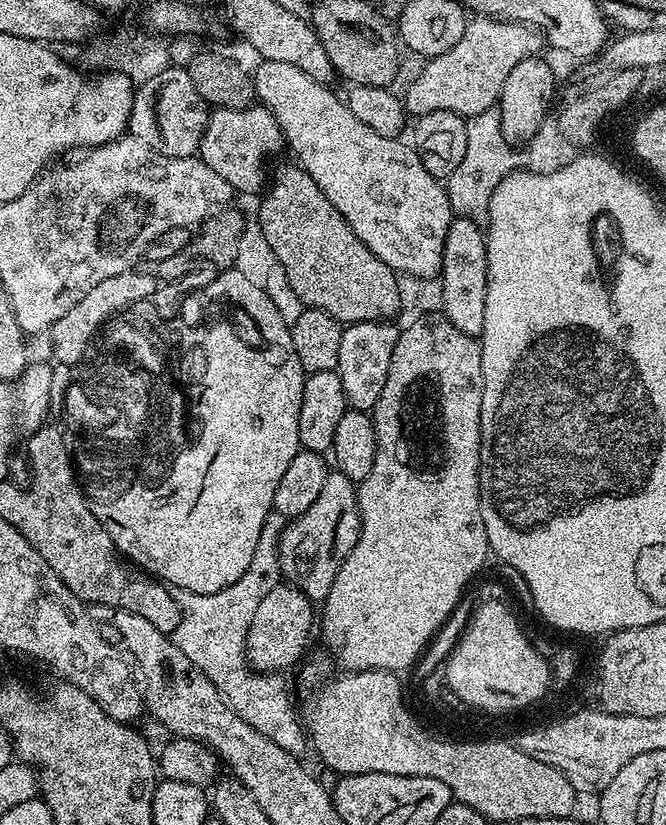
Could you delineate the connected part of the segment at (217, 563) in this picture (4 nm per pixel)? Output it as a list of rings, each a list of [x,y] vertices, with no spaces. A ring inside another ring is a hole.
[[[224,270],[217,280],[200,288],[196,296],[183,296],[179,287],[172,286],[169,292],[157,291],[154,300],[160,303],[160,328],[114,328],[112,323],[119,320],[127,322],[128,314],[112,308],[96,323],[96,328],[88,332],[88,340],[84,340],[84,348],[80,352],[72,352],[72,348],[64,348],[60,340],[50,340],[52,352],[64,366],[81,366],[76,380],[79,383],[72,392],[64,396],[64,438],[68,441],[68,450],[72,454],[72,463],[82,477],[83,487],[92,505],[92,512],[102,522],[102,526],[110,534],[117,552],[127,558],[135,567],[153,575],[157,580],[179,590],[185,588],[194,594],[218,594],[218,590],[226,590],[226,586],[234,586],[246,574],[250,566],[250,558],[254,558],[254,550],[258,550],[258,534],[262,534],[262,526],[269,512],[273,511],[274,490],[278,490],[278,482],[282,474],[286,474],[294,454],[301,451],[298,438],[298,414],[302,410],[302,390],[304,389],[304,368],[298,362],[298,354],[294,354],[292,330],[289,324],[278,314],[274,302],[265,294],[263,287],[254,285],[245,275],[235,270]],[[251,328],[264,328],[265,348],[255,348],[244,337],[244,332]]]

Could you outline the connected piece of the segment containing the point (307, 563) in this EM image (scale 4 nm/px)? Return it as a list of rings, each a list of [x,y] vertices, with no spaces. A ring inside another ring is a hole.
[[[338,470],[329,471],[322,491],[318,493],[318,499],[310,506],[310,510],[306,510],[306,514],[301,516],[291,517],[280,535],[278,558],[281,577],[302,590],[302,594],[306,594],[314,602],[322,602],[328,597],[342,557],[350,554],[352,545],[358,542],[360,529],[357,521],[353,517],[351,520],[344,516],[344,512],[356,512],[356,490],[357,485],[346,478],[346,474]],[[336,544],[340,547],[337,553]]]

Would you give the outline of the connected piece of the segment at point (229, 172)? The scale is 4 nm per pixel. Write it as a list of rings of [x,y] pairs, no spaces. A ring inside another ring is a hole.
[[[263,106],[217,108],[209,115],[198,158],[206,162],[206,166],[210,166],[214,174],[226,178],[226,182],[230,182],[230,186],[237,193],[259,193],[266,184],[264,163],[267,162],[268,156],[274,155],[280,147],[283,149],[285,144],[285,138],[280,133],[278,122],[270,109]]]

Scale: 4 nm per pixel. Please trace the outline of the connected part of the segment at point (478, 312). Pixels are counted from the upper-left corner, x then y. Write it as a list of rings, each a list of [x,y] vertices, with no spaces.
[[[453,219],[450,230],[446,234],[444,257],[440,267],[438,283],[440,283],[440,304],[442,314],[462,334],[470,334],[477,338],[486,326],[486,282],[488,281],[488,245],[481,225],[475,221]]]

